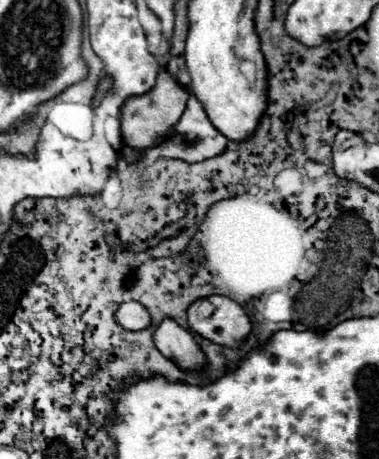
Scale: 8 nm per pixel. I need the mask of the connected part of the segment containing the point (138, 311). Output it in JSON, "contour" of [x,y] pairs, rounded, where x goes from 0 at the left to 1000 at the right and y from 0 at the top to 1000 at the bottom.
{"contour":[[[332,658],[311,671],[306,697],[332,715],[332,719],[380,719],[396,710],[396,684],[369,658]]]}

